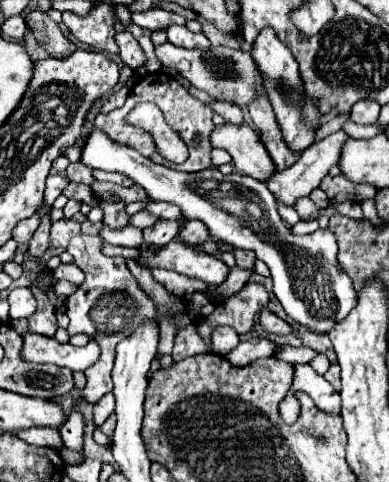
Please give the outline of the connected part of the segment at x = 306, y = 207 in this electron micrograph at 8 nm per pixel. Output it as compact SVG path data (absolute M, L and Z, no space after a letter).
M302 197L302 199L296 203L294 209L298 211L298 215L300 215L302 221L314 221L314 219L320 219L320 217L322 217L322 209L316 207L308 197Z

